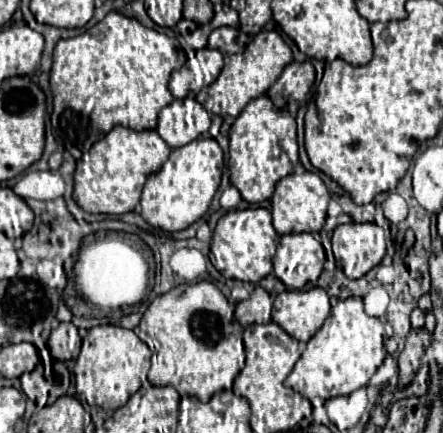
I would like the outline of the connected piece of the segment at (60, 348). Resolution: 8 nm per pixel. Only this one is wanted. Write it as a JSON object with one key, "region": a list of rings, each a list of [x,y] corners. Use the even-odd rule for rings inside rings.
{"region":[[[61,322],[54,331],[50,332],[46,347],[48,353],[44,353],[44,357],[38,351],[41,363],[48,365],[50,361],[68,361],[73,359],[75,349],[79,348],[82,338],[79,335],[78,328],[72,322]]]}

